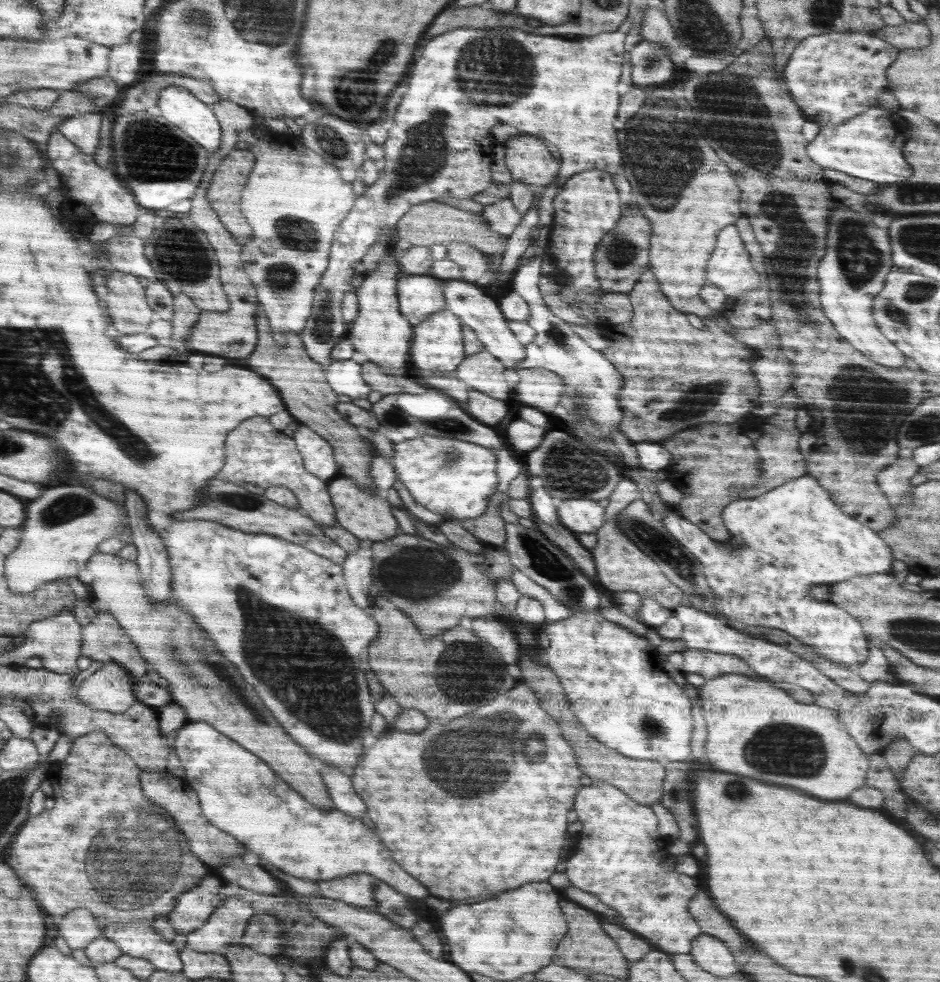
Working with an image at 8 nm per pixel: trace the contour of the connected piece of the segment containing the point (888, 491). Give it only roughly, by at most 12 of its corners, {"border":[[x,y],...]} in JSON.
{"border":[[896,460],[876,476],[890,504],[911,503],[919,466]]}

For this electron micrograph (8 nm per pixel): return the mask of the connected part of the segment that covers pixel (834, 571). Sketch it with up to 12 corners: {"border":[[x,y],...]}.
{"border":[[808,474],[730,503],[702,564],[715,617],[862,665],[860,622],[810,587],[890,574],[877,531]]}

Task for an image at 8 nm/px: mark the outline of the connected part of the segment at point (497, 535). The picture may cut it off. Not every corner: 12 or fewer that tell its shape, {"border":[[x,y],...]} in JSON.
{"border":[[496,491],[483,515],[460,524],[486,545],[503,546],[501,504],[510,496]]}

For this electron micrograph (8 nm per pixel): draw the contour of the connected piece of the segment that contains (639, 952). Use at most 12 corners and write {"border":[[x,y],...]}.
{"border":[[614,923],[601,927],[629,964],[653,948],[648,940]]}

